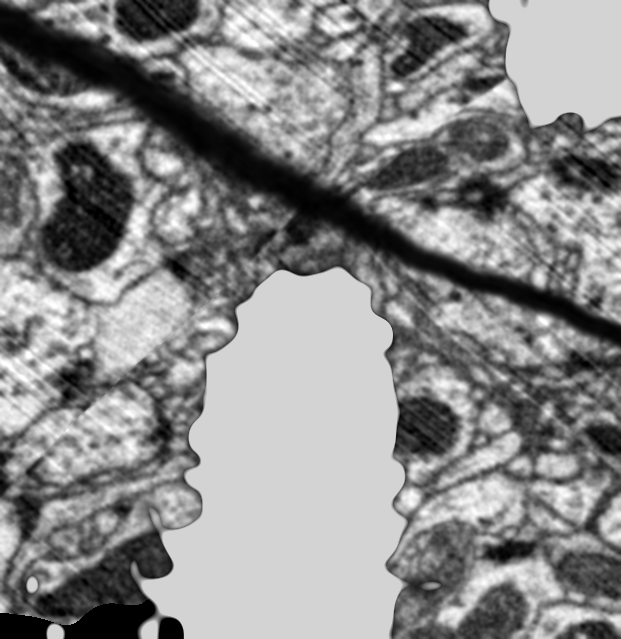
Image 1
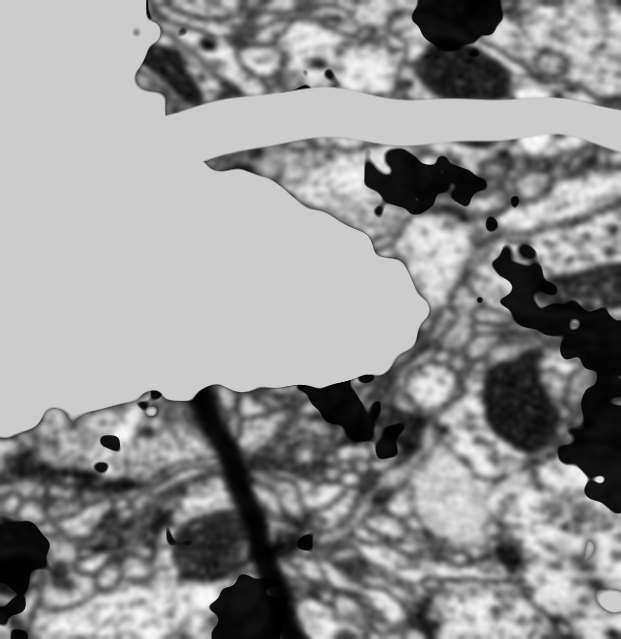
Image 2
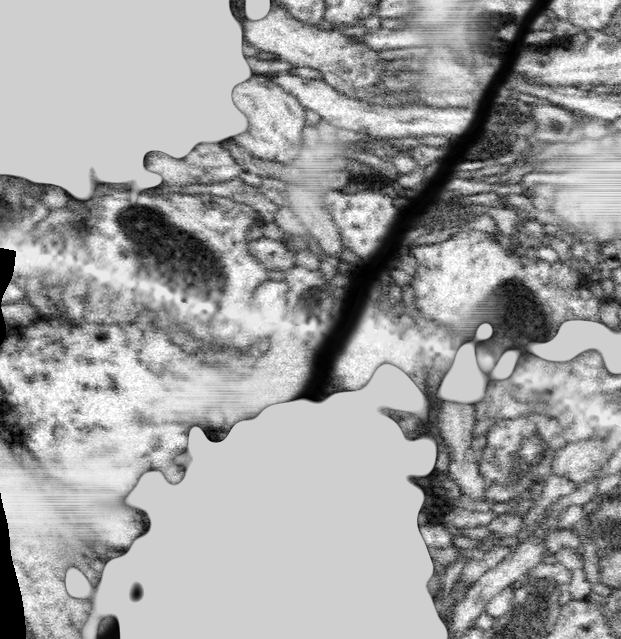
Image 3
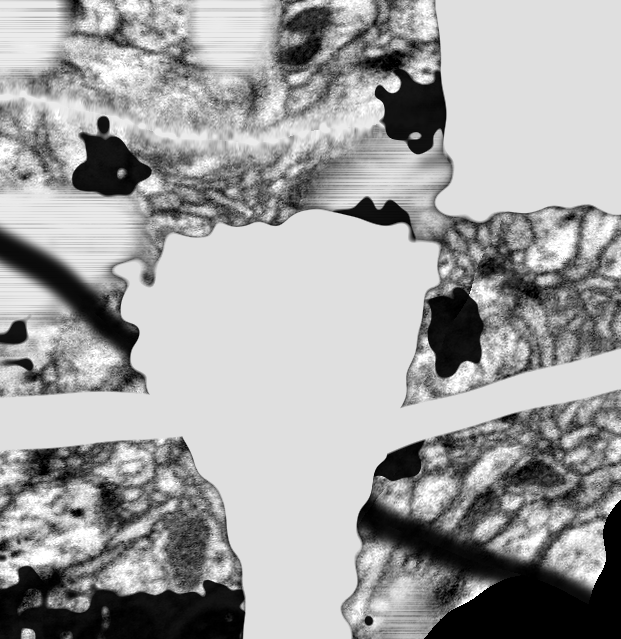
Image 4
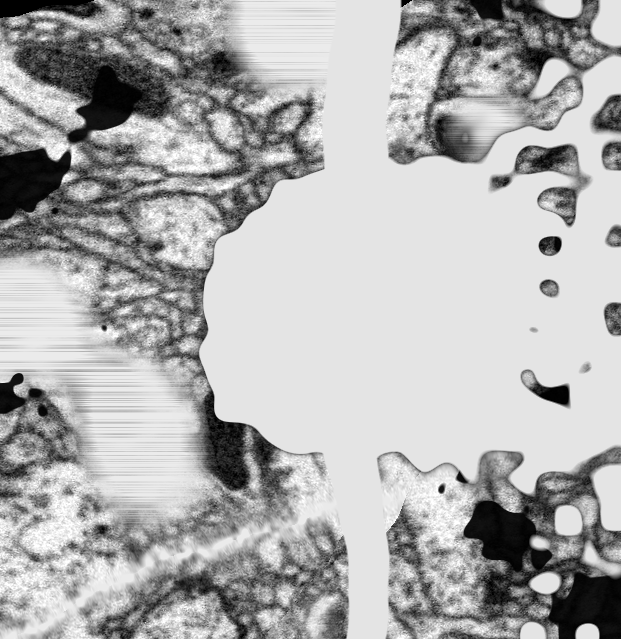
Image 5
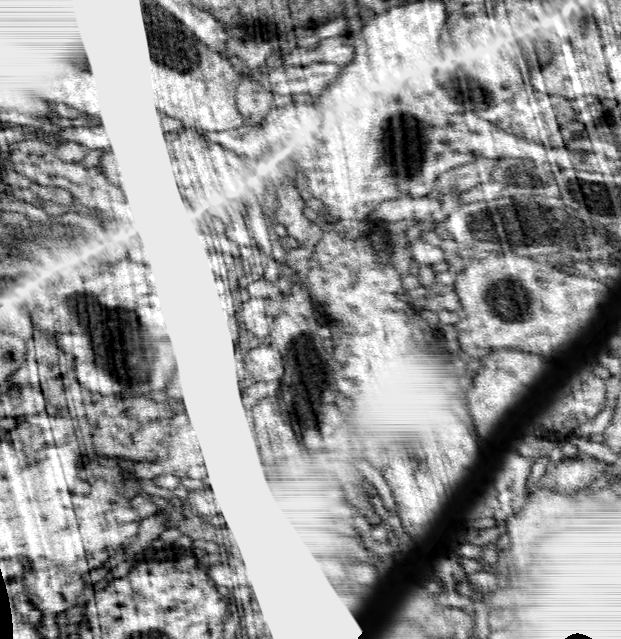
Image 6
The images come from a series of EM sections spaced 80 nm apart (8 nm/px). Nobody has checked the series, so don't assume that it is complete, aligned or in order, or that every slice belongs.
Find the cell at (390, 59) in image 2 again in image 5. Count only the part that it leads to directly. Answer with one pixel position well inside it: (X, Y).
(258, 107)

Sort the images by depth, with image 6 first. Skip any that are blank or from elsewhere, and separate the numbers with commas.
6, 5, 3, 4, 1, 2

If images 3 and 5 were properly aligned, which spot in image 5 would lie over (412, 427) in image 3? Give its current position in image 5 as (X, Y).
(463, 505)

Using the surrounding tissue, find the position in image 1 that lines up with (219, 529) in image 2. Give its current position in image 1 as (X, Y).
(423, 412)

